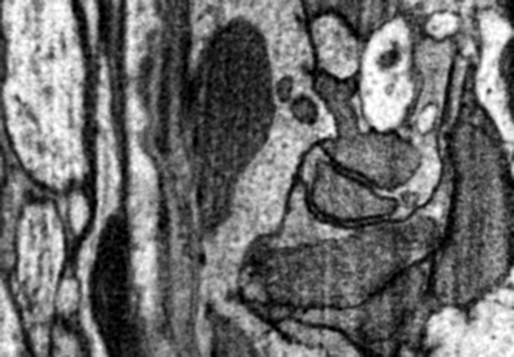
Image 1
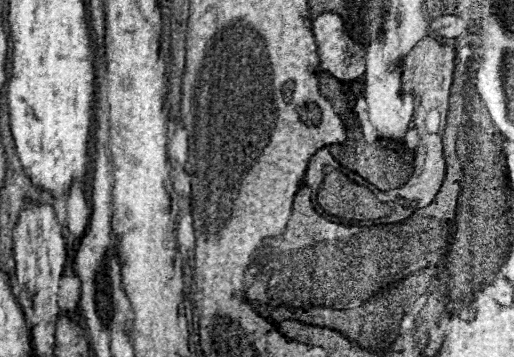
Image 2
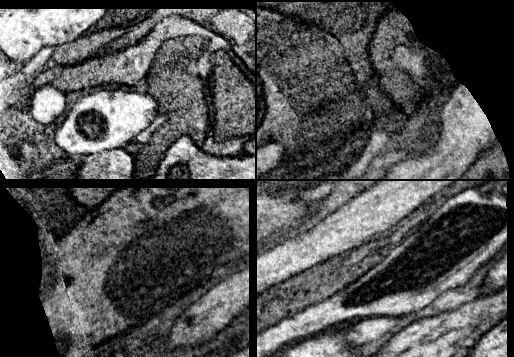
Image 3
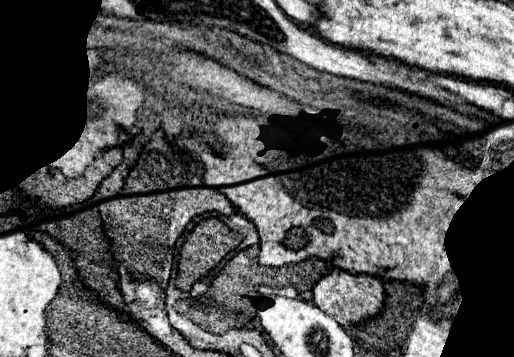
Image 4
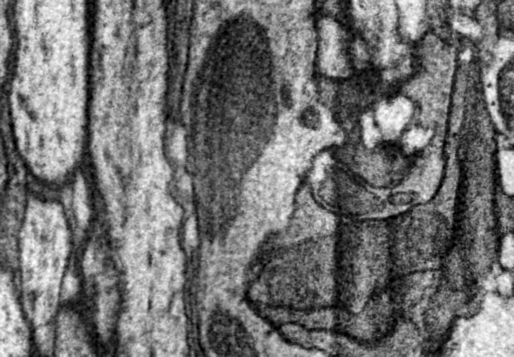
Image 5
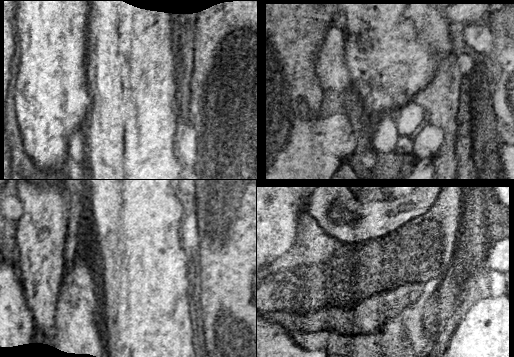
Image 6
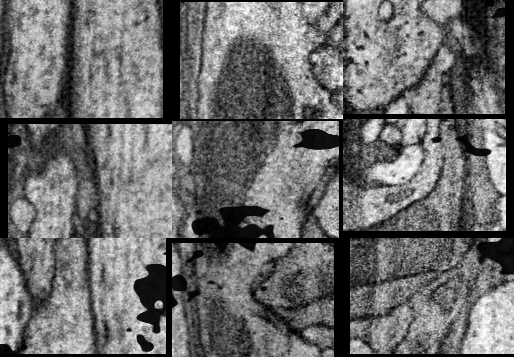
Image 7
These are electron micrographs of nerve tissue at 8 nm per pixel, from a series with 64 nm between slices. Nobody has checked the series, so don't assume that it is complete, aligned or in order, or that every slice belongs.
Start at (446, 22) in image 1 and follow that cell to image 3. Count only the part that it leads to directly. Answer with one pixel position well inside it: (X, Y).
(46, 103)

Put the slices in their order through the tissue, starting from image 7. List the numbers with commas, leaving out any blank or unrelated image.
7, 6, 5, 2, 1, 4, 3

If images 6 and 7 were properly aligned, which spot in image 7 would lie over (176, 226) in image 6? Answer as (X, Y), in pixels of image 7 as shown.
(173, 227)

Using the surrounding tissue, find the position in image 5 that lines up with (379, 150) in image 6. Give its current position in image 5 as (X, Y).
(367, 147)

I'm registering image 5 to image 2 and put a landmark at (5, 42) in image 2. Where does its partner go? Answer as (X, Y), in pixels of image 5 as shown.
(7, 37)

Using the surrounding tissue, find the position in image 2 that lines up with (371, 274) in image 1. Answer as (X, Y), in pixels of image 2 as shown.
(369, 276)

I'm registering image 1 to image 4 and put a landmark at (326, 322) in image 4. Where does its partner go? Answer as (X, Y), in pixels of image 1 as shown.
(365, 58)

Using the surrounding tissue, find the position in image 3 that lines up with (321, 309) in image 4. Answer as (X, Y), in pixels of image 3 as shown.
(110, 147)

